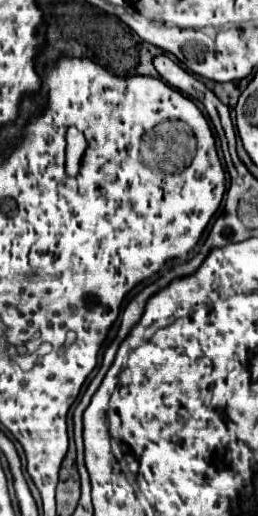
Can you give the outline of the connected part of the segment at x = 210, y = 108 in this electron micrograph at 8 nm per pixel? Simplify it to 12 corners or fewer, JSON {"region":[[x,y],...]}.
{"region":[[155,55],[153,65],[171,87],[193,95],[209,115],[219,109],[219,99],[195,75]]}

